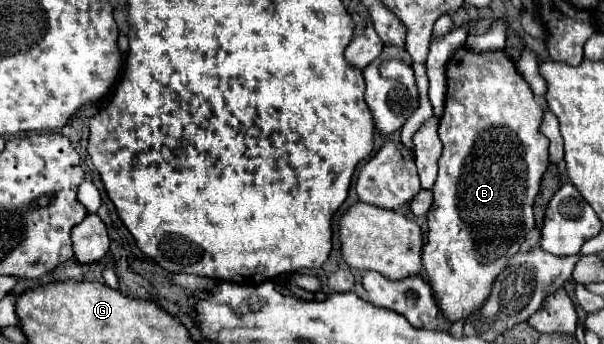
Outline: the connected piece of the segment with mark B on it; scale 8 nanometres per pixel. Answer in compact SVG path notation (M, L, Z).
M460 47L446 65L446 77L446 109L438 127L444 151L438 179L432 187L434 203L428 213L430 231L422 263L440 311L450 321L458 321L484 303L494 279L502 273L508 259L518 253L526 233L534 227L534 199L548 169L548 137L540 131L544 109L506 51L474 53L468 47Z

